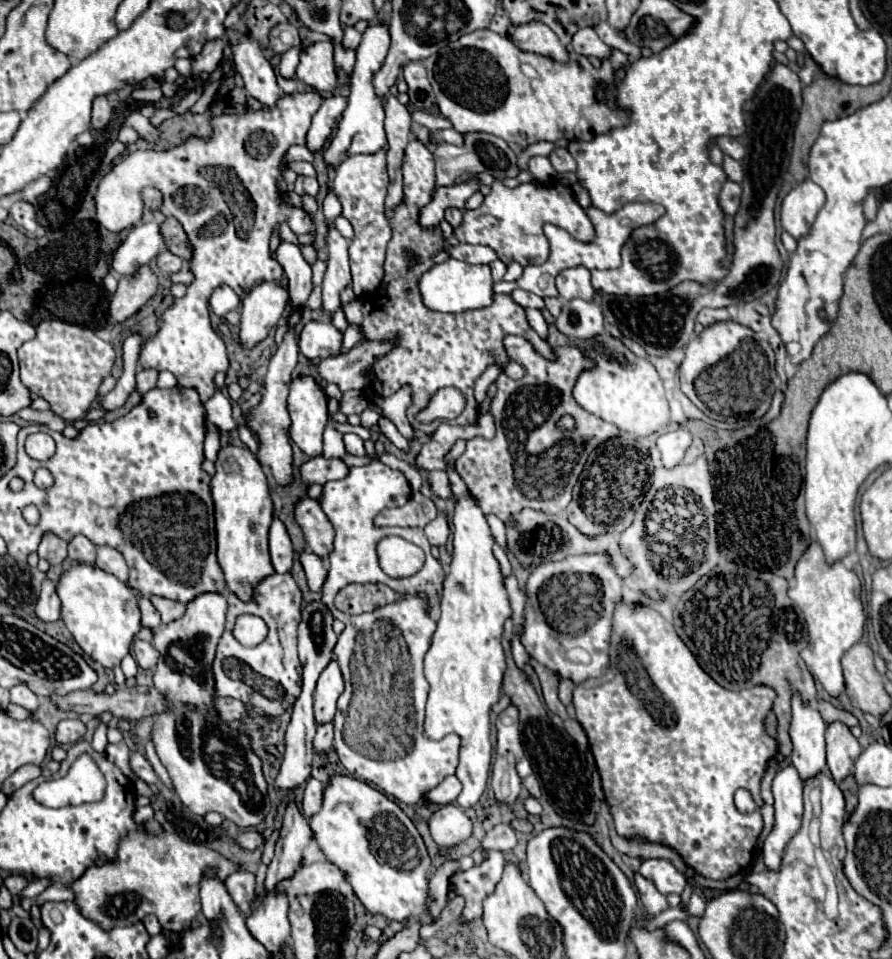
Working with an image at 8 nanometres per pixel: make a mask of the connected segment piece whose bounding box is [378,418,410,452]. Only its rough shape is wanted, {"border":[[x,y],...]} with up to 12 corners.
{"border":[[380,418],[382,434],[398,450],[410,452],[410,442],[388,418]]}

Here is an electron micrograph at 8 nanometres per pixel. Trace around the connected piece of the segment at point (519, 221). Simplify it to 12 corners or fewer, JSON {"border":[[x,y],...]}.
{"border":[[500,180],[456,238],[506,264],[544,264],[544,224],[592,242],[570,186]]}

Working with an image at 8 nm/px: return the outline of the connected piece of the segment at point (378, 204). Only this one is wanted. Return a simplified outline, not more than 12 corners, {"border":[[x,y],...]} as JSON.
{"border":[[386,150],[346,158],[334,178],[352,224],[352,290],[374,292],[392,230]]}

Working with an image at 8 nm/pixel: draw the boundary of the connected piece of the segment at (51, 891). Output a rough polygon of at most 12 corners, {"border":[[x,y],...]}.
{"border":[[60,882],[52,883],[35,898],[24,898],[22,907],[45,902],[74,901],[74,893]]}

